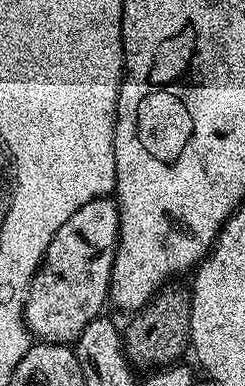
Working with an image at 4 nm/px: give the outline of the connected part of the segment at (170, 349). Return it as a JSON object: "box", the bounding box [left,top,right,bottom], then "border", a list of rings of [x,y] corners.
{"box":[123,282,191,370],"border":[[[173,282],[159,289],[151,299],[141,307],[140,312],[132,317],[129,325],[123,328],[125,357],[134,369],[160,370],[168,368],[182,359],[184,352],[190,351],[191,345],[191,292],[181,282]]]}

